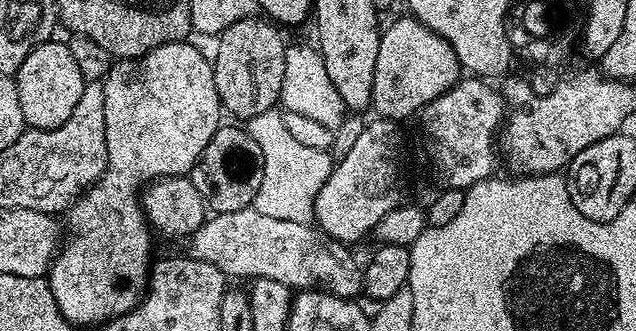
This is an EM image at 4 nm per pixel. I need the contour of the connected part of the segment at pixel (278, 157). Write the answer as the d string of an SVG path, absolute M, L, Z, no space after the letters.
M278 108L265 111L246 122L247 134L261 147L263 174L261 188L257 190L254 207L270 218L310 225L315 221L315 204L325 179L333 168L330 152L317 147L305 147L285 127L283 113Z

